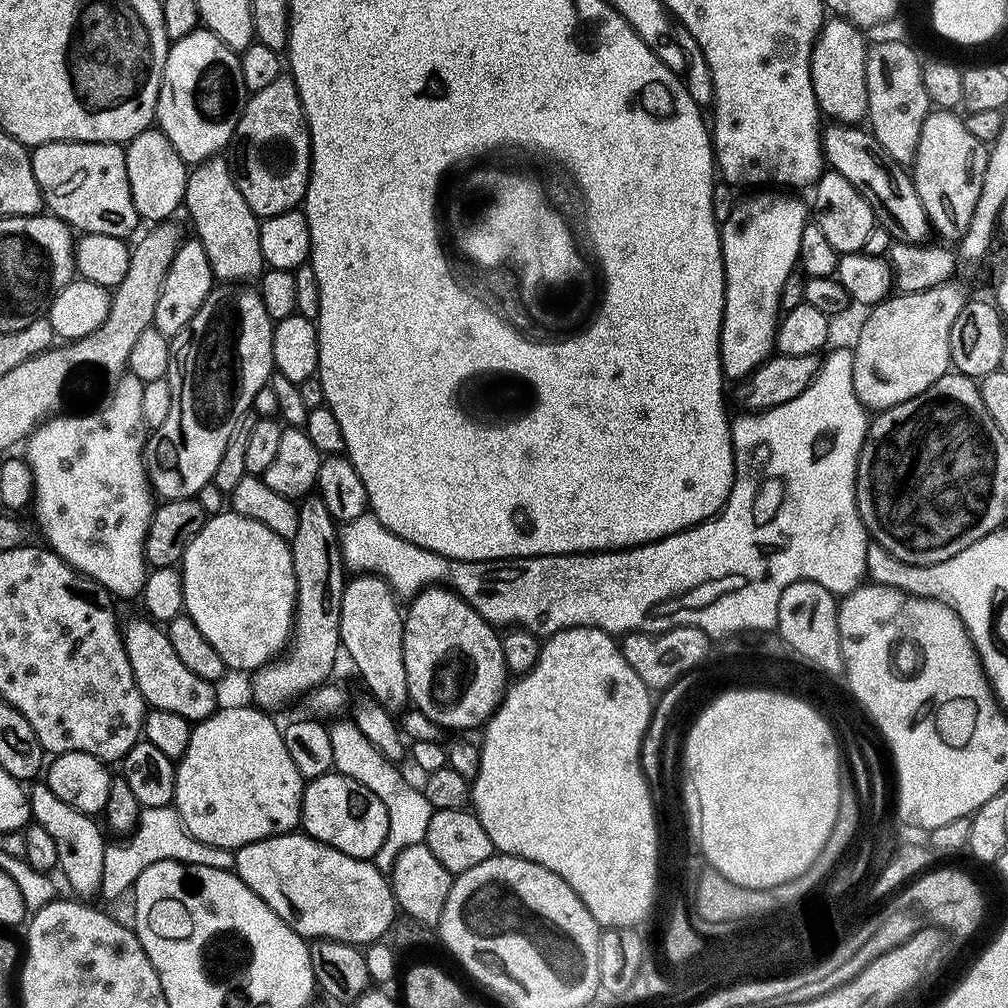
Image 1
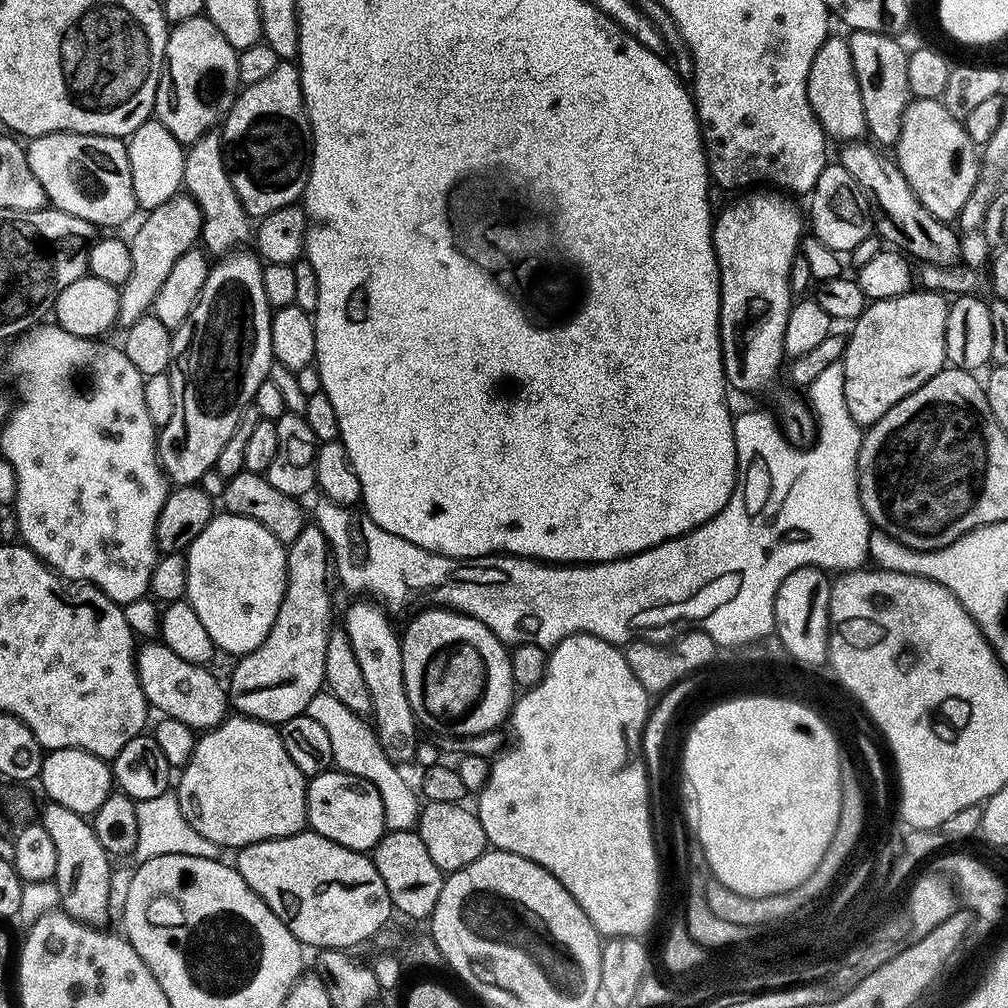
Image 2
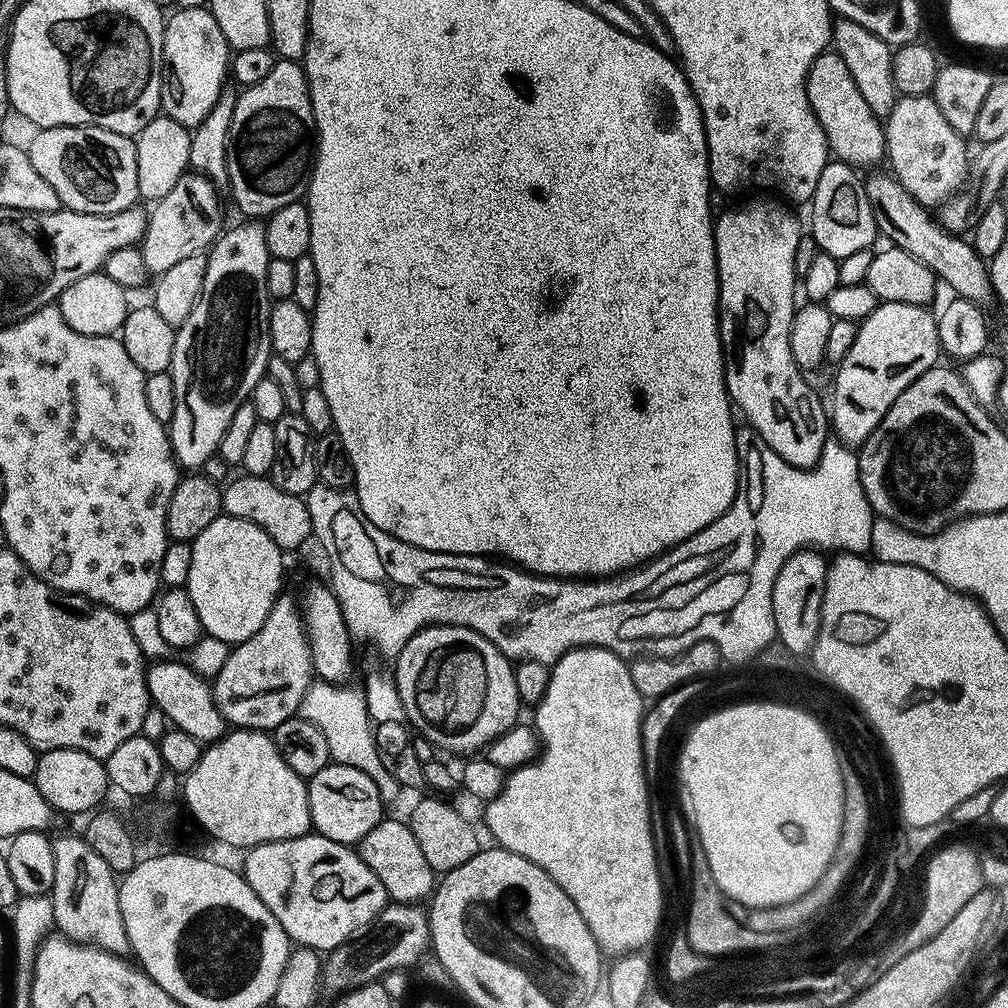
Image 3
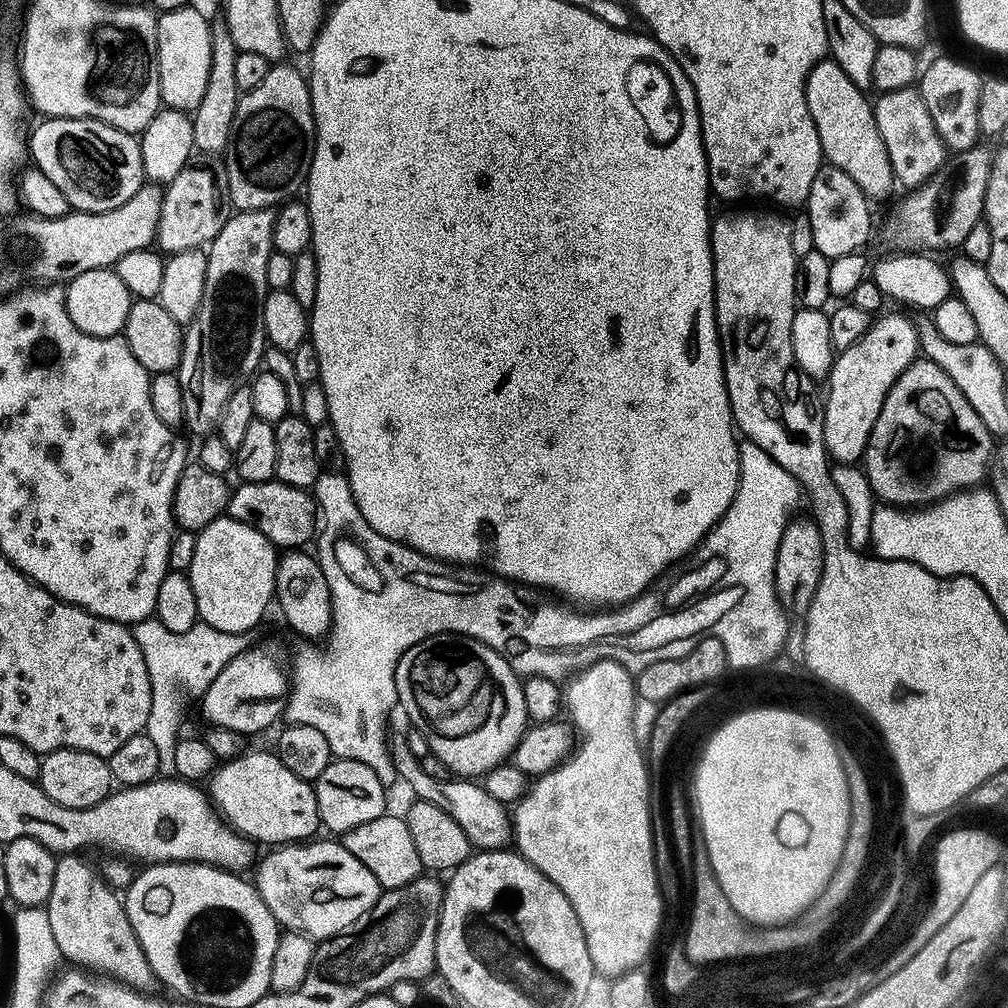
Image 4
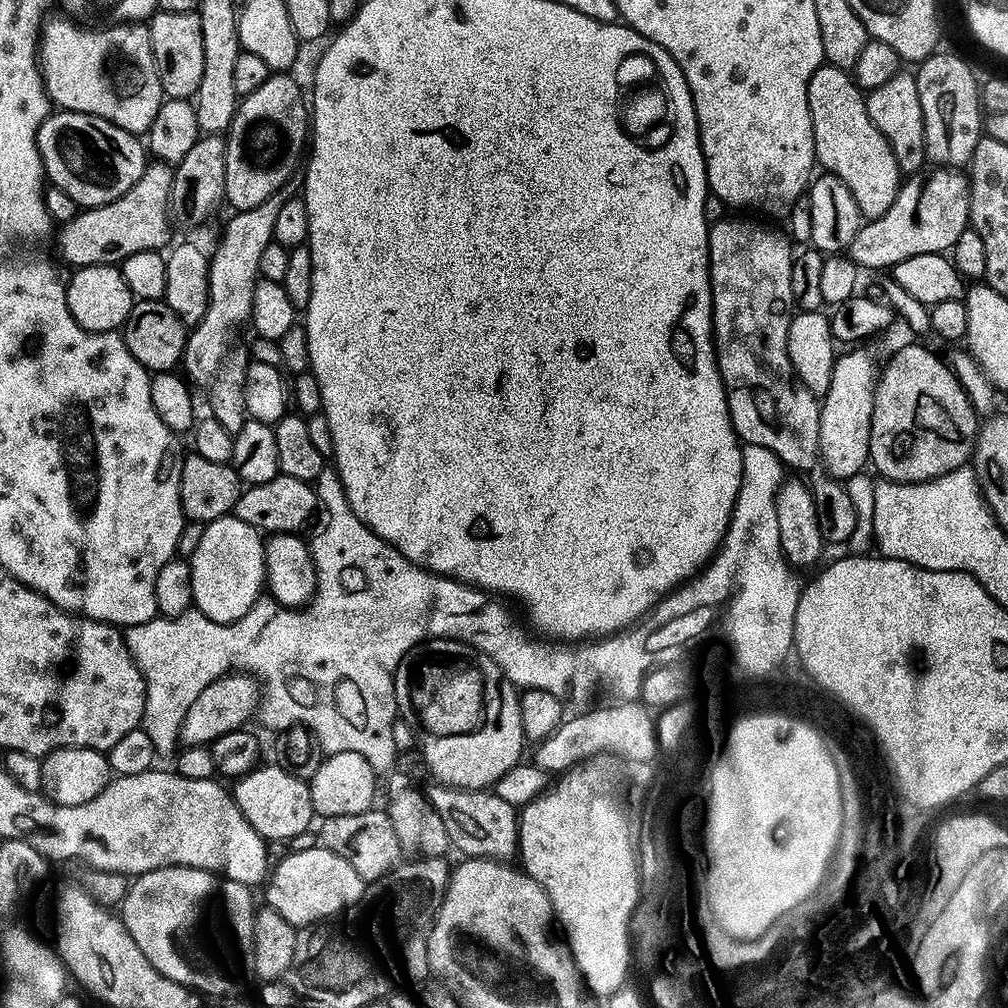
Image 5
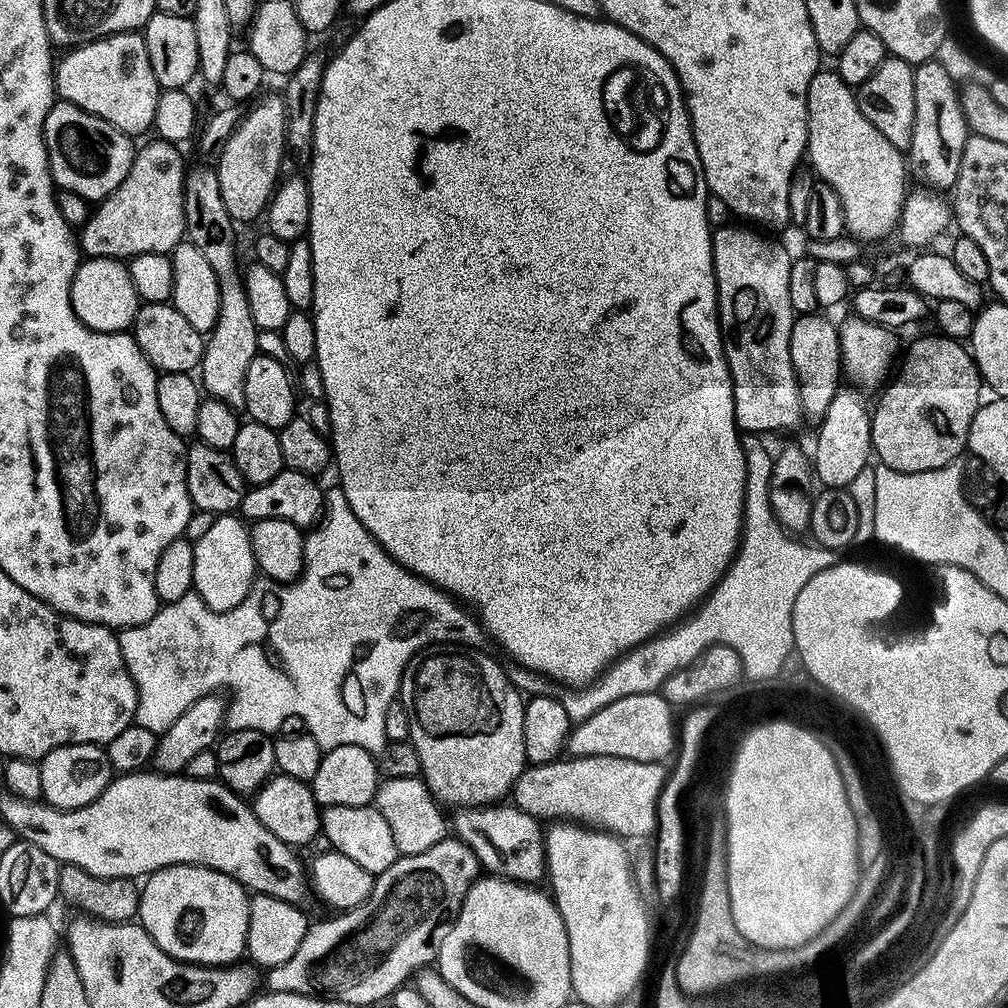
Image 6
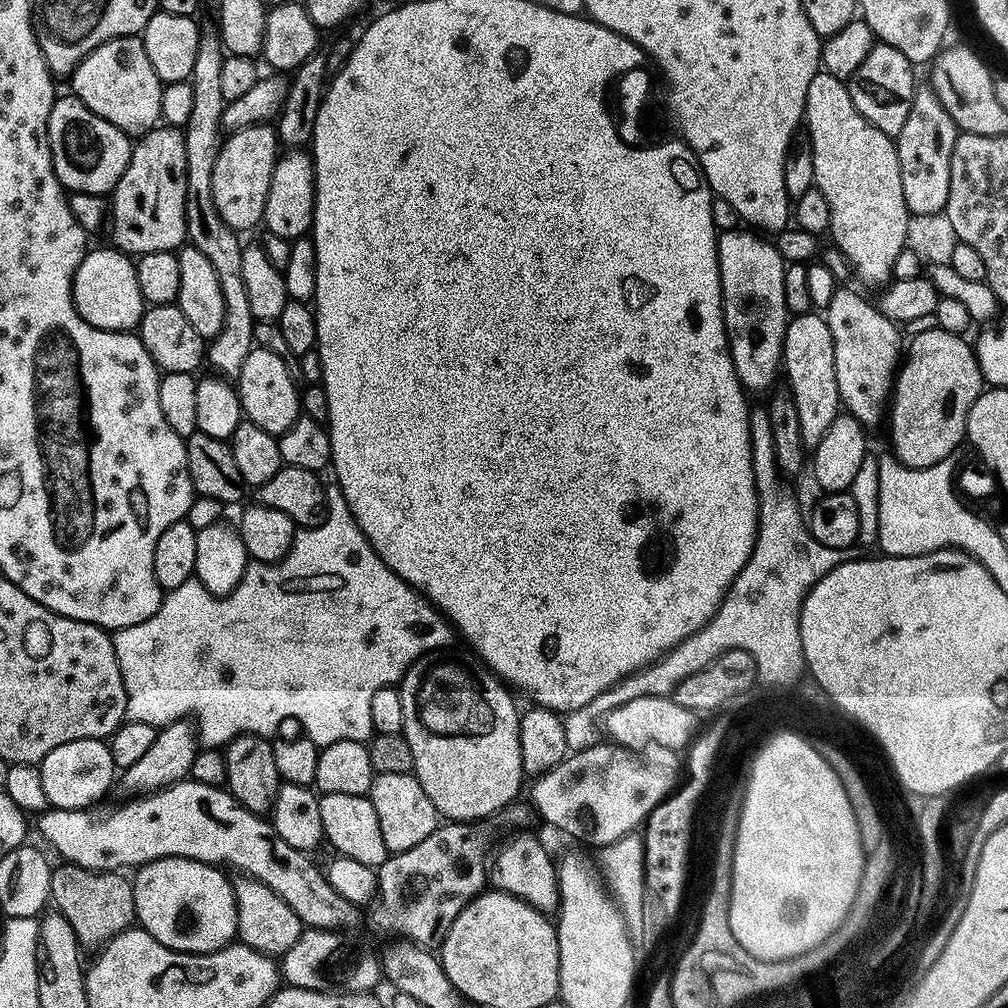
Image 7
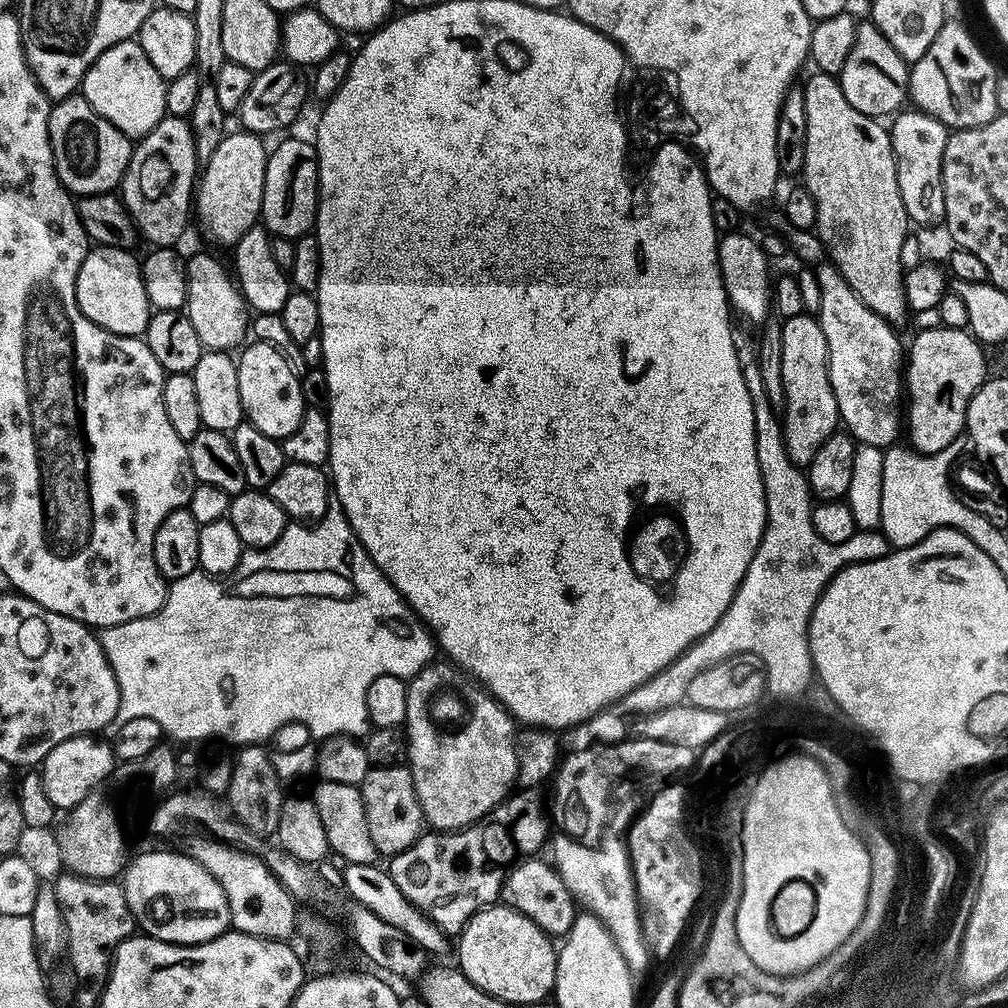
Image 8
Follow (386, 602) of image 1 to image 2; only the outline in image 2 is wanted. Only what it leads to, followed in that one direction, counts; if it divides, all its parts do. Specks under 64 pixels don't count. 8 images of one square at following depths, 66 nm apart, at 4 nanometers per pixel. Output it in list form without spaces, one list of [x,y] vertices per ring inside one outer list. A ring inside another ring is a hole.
[[[372,600],[361,601],[349,606],[342,626],[370,694],[372,720],[379,745],[392,764],[402,766],[404,762],[411,763],[416,757],[418,725],[402,678],[400,636],[394,632],[393,621],[381,605]]]

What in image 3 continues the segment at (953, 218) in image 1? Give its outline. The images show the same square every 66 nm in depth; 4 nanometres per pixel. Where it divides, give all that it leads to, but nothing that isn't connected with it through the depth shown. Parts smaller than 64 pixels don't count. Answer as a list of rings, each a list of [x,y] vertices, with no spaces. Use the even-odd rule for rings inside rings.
[[[931,95],[900,96],[883,126],[887,167],[919,204],[939,206],[957,195],[963,184],[965,187],[970,148],[968,152],[965,137],[958,135],[946,118],[942,118],[942,112]]]

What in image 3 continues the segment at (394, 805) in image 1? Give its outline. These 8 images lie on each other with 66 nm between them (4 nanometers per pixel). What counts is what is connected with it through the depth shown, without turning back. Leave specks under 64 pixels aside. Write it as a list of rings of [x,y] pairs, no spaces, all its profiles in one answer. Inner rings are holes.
[[[314,682],[302,698],[298,715],[304,720],[314,722],[314,726],[318,726],[322,734],[326,734],[326,742],[330,746],[330,754],[335,763],[354,766],[354,770],[362,770],[362,774],[369,776],[374,786],[378,786],[381,800],[391,802],[396,795],[401,794],[402,788],[382,766],[374,725],[368,714],[363,691],[355,692],[350,687]]]

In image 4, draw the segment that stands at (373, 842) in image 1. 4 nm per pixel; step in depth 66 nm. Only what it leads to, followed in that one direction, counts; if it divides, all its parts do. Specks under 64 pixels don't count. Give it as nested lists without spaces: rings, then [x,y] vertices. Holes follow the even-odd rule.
[[[333,759],[332,763],[322,770],[322,774],[314,782],[316,801],[320,823],[325,829],[343,834],[362,826],[362,822],[372,822],[374,818],[385,815],[384,792],[386,785],[370,770],[370,766],[362,766],[362,762]]]

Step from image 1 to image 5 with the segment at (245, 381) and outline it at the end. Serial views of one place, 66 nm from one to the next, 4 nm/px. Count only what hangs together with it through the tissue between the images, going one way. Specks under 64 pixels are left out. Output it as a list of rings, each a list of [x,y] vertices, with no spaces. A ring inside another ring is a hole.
[[[283,195],[272,196],[250,210],[232,214],[222,240],[209,259],[208,304],[206,314],[189,333],[187,350],[183,358],[185,373],[191,383],[209,385],[235,344],[237,331],[249,323],[253,308],[254,286],[260,278],[259,262],[264,248],[273,241],[273,230],[278,210],[285,202]]]

